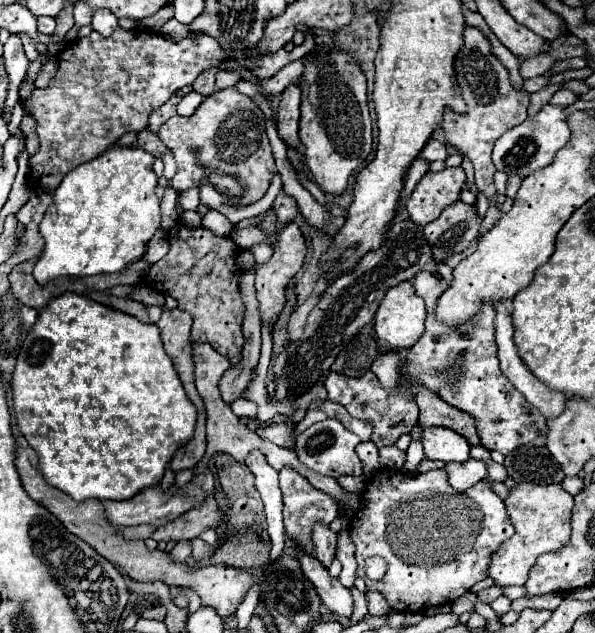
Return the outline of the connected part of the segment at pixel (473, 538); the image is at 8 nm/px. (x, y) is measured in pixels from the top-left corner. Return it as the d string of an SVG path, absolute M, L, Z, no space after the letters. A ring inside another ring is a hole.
M381 468L381 470L377 470L377 472L369 478L367 488L365 488L365 492L363 492L363 498L365 498L365 506L359 508L359 512L353 516L353 520L351 520L351 524L349 524L351 540L353 540L355 546L357 546L357 552L355 552L357 564L359 564L357 574L367 582L367 588L369 588L369 590L381 592L381 594L385 596L387 604L389 604L393 610L397 610L397 612L421 612L421 610L431 608L431 606L449 604L449 602L457 600L459 596L463 596L465 592L469 592L469 590L473 588L473 584L477 584L479 580L483 580L483 578L487 576L487 568L489 568L491 556L493 556L493 552L499 548L499 544L501 544L503 540L511 538L513 532L515 532L515 530L513 530L513 524L511 524L511 520L509 520L509 516L507 516L507 510L505 510L503 500L493 492L493 488L491 488L489 482L481 480L481 482L477 482L475 486L467 488L465 492L457 492L457 490L449 484L445 470L429 470L429 472L425 472L425 474L405 474L405 472L401 472L401 470ZM369 556L383 556L383 558L387 560L387 564L389 564L387 574L385 574L385 578L383 578L381 582L373 582L373 580L369 580L369 578L365 576L365 560L367 560Z

